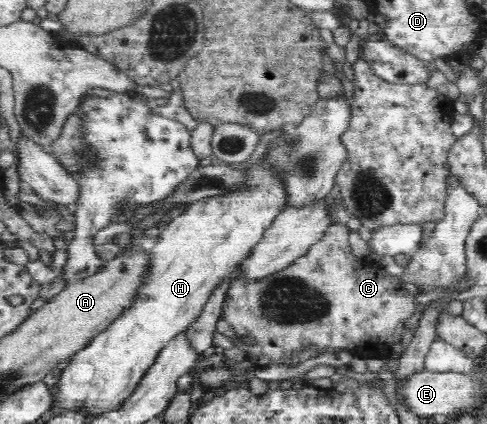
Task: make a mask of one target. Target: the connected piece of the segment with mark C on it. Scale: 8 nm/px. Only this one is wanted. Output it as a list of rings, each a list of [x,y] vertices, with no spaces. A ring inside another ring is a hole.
[[[332,224],[305,255],[296,259],[284,271],[272,273],[264,279],[245,279],[239,275],[227,291],[222,320],[232,325],[234,332],[242,337],[252,337],[254,344],[241,343],[243,351],[256,368],[270,364],[293,366],[304,363],[309,358],[318,357],[330,351],[330,347],[345,348],[357,357],[389,358],[391,347],[401,341],[404,322],[418,308],[415,295],[409,295],[400,286],[400,279],[388,274],[384,268],[370,264],[368,260],[357,259],[350,248],[350,228],[342,224]],[[308,344],[317,345],[317,350],[301,350]]]

